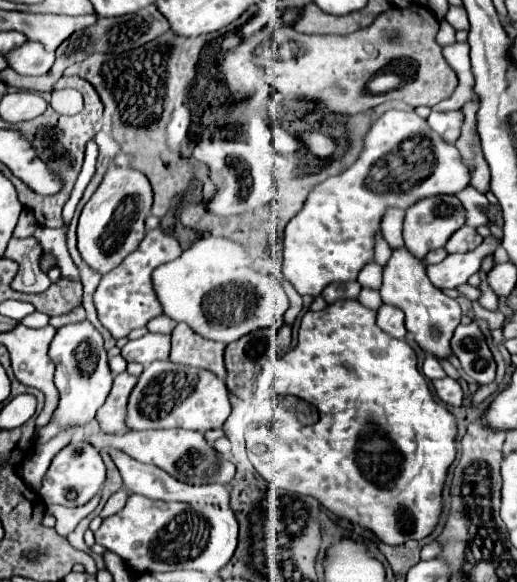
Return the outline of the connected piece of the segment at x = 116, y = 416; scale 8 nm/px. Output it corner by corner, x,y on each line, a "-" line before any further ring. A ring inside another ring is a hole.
127,371
115,375
113,389
107,401
103,403
103,407
99,407
97,411
97,421
101,425
101,431
105,433
127,433
129,431
125,425
125,407
127,407
131,387
135,387
135,383
137,383
137,377
129,375

